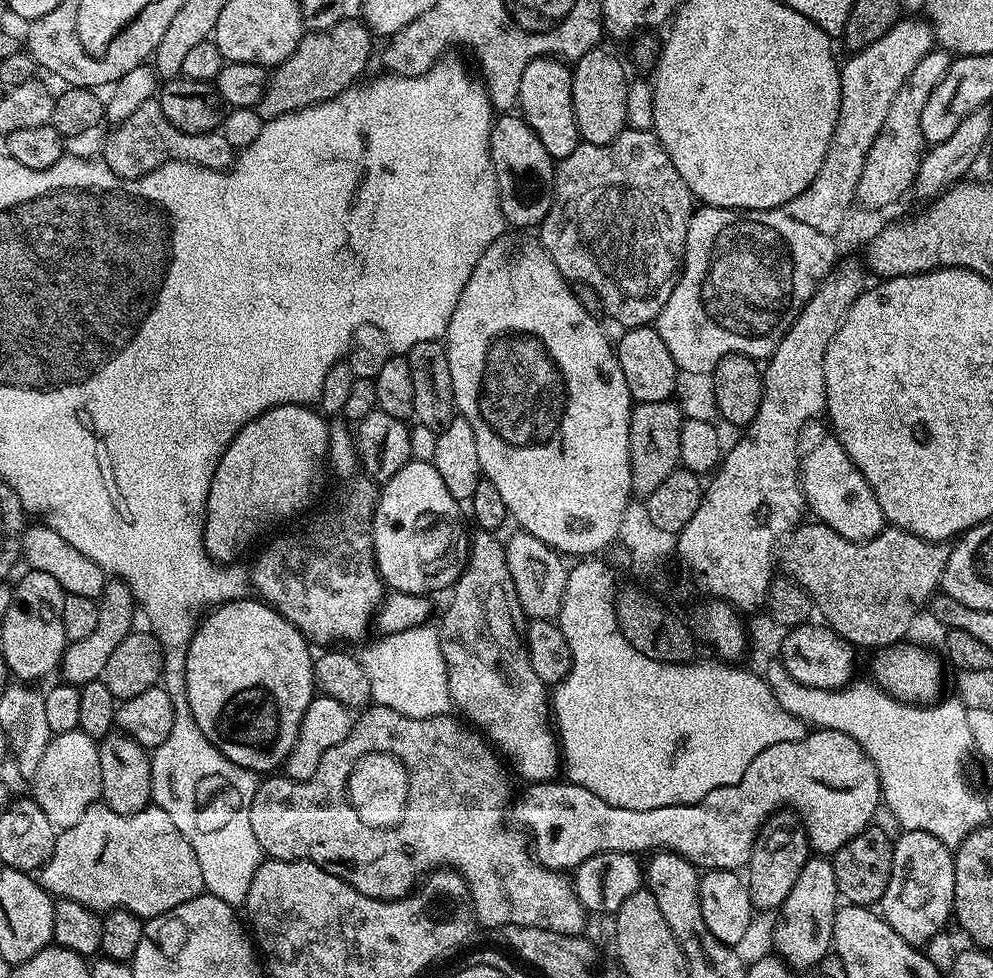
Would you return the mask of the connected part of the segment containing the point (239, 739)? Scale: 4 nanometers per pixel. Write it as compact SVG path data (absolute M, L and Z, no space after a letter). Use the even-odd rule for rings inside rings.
M233 598L228 604L213 607L207 613L205 620L197 623L196 631L192 633L192 639L188 641L188 653L186 654L186 690L190 710L194 714L194 722L198 722L198 730L206 734L211 744L221 752L230 762L242 766L246 770L257 774L272 774L283 769L284 761L288 759L290 750L294 750L294 742L298 738L298 730L302 726L302 718L310 706L314 693L317 691L316 679L314 678L314 652L309 641L304 639L303 634L280 612L270 604L265 604L259 599L246 600L247 598Z

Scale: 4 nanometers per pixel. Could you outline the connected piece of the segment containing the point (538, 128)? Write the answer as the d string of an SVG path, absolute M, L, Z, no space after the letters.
M539 56L530 62L530 66L526 66L520 83L518 112L534 130L534 134L542 138L542 146L546 146L553 161L565 160L581 143L580 131L574 118L572 68L555 56Z

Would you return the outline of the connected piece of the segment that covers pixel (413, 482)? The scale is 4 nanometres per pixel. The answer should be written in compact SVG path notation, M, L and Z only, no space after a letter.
M409 460L398 474L383 481L376 497L376 513L372 519L372 549L376 555L376 568L385 585L394 592L409 592L415 596L433 594L451 589L464 563L468 561L469 533L464 533L464 520L460 517L461 505L446 490L442 474L427 460Z

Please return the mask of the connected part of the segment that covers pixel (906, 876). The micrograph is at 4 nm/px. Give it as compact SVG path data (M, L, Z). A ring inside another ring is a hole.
M901 831L895 837L894 866L890 870L890 886L878 905L885 922L894 929L907 944L924 946L944 928L947 920L953 919L954 902L954 852L934 834Z

